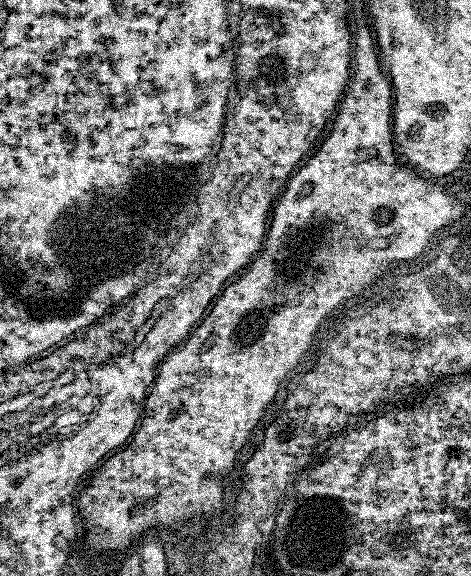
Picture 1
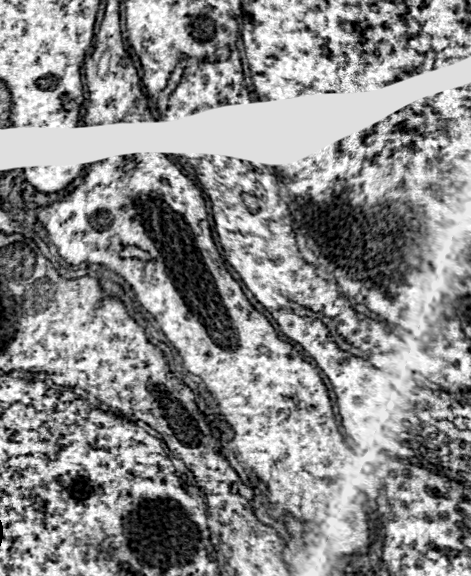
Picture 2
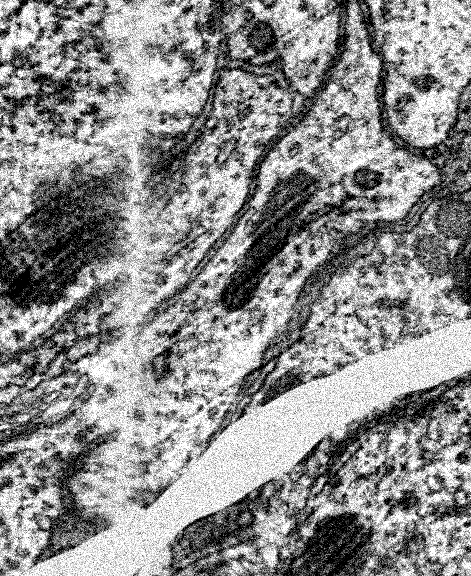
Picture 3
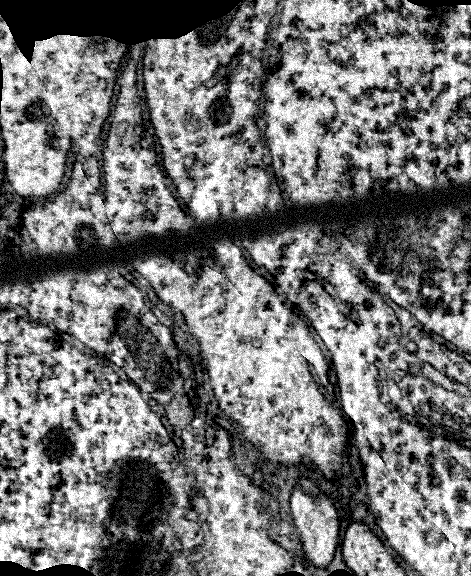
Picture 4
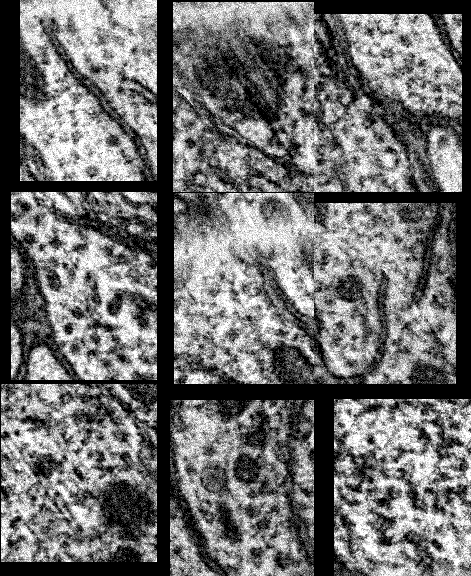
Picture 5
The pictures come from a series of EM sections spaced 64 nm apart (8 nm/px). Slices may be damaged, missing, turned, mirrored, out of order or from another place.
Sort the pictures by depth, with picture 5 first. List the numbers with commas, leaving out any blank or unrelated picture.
5, 4, 2, 3, 1

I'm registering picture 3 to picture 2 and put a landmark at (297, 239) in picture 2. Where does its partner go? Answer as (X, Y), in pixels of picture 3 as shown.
(174, 181)

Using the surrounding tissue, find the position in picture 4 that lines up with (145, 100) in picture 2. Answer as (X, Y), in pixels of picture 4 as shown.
(161, 180)

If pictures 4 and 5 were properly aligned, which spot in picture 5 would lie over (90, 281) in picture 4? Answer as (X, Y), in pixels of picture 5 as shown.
(253, 329)

